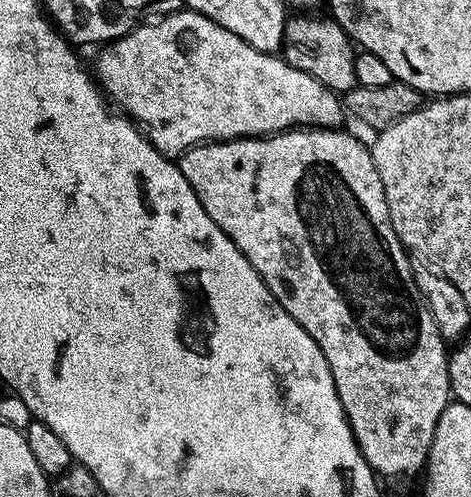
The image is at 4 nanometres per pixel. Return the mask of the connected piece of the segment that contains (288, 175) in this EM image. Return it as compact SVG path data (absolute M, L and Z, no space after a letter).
M290 128L279 134L254 136L251 138L235 138L231 142L206 142L200 146L191 146L179 159L179 165L187 184L199 196L199 204L219 224L219 228L247 256L251 268L259 272L263 284L283 304L283 308L301 327L319 344L319 352L327 360L331 368L331 376L335 380L335 388L339 392L339 400L343 404L343 412L353 429L355 440L363 452L373 473L385 478L413 478L426 469L432 436L435 435L439 416L451 401L449 389L449 355L447 343L441 337L439 328L435 328L435 316L431 316L428 304L413 279L413 263L404 244L395 236L395 228L391 224L391 216L387 212L387 196L383 192L383 180L379 180L379 172L375 172L375 160L372 149L365 146L353 134L344 134L341 128Z

